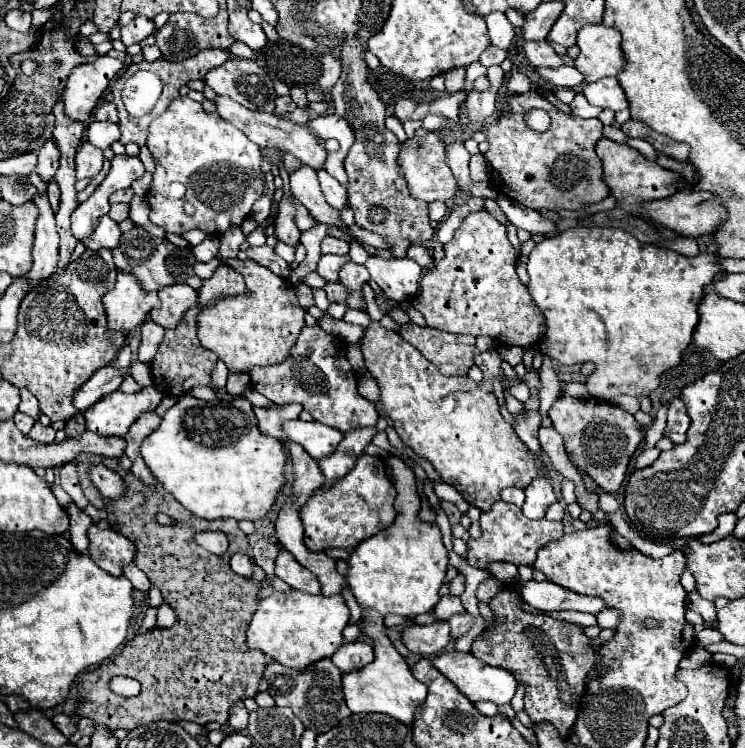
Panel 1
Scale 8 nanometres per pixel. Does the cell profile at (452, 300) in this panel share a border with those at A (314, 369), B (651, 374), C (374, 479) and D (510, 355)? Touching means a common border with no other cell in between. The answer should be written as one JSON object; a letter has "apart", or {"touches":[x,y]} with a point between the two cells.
{"A":"apart","B":{"touches":[535,305]},"C":"apart","D":{"touches":[513,345]}}

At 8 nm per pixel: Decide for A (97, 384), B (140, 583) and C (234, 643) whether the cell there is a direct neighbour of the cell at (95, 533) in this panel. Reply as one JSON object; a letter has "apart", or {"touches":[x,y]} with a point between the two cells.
{"A":"apart","B":{"touches":[125,565]},"C":{"touches":[122,534]}}

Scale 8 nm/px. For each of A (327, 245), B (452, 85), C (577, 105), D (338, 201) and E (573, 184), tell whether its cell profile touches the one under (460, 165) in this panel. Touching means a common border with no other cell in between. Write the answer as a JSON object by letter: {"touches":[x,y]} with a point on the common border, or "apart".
{"A":"apart","B":"apart","C":"apart","D":"apart","E":{"touches":[494,187]}}

